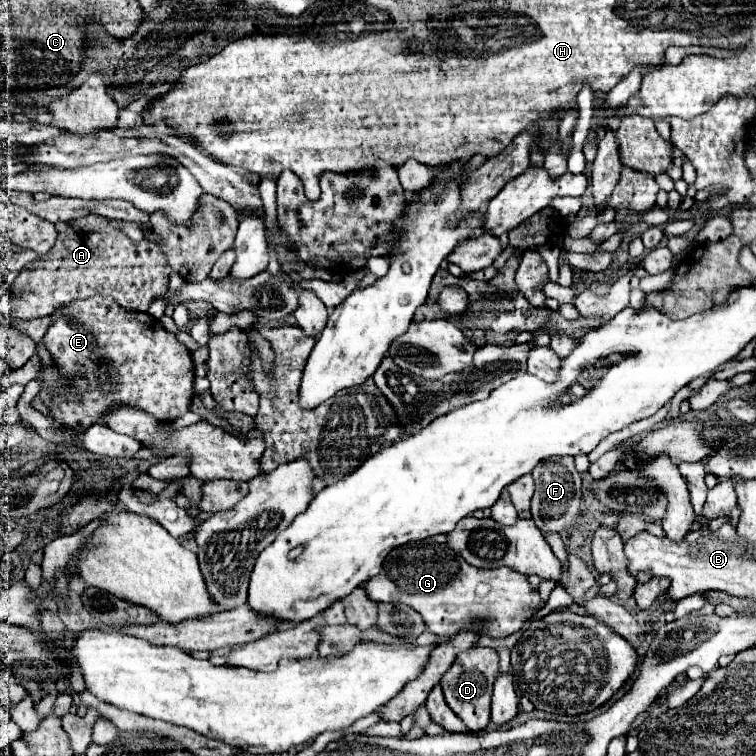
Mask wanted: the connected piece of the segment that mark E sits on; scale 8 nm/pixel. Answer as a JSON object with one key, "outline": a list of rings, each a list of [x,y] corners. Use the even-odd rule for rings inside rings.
{"outline":[[[111,297],[71,301],[49,317],[53,321],[43,335],[43,345],[66,379],[65,384],[58,385],[59,391],[50,392],[53,407],[49,415],[55,421],[75,431],[87,429],[101,423],[103,413],[111,405],[135,405],[161,423],[171,423],[189,411],[195,379],[193,359],[185,345],[163,329],[159,319],[149,313],[123,309]],[[111,371],[115,371],[115,379],[111,379]],[[73,377],[87,381],[87,393],[71,387]]]}

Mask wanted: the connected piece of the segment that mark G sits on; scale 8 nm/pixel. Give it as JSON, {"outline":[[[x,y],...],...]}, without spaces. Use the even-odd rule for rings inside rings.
{"outline":[[[433,539],[393,549],[381,573],[365,583],[365,591],[375,603],[405,603],[413,607],[425,619],[427,629],[445,639],[453,637],[465,625],[479,627],[483,635],[509,637],[523,627],[541,603],[539,593],[531,589],[525,575],[507,567],[471,567],[449,545],[439,545]]]}

